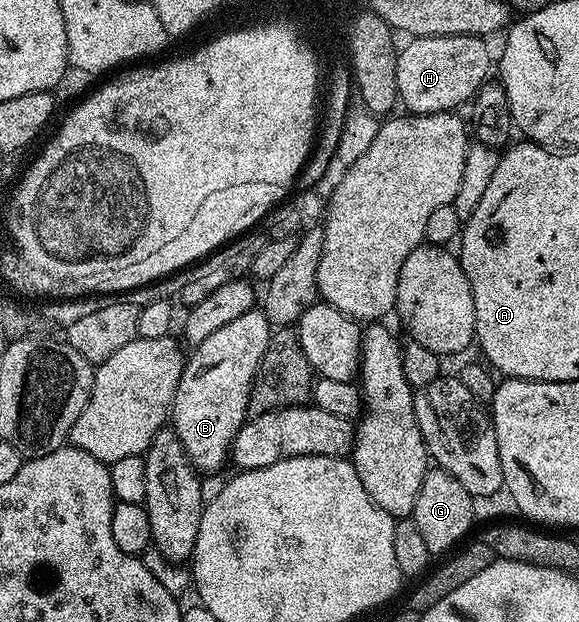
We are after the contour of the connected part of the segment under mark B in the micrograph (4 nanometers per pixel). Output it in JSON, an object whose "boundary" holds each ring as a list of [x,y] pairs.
{"boundary":[[[253,309],[191,348],[172,398],[170,427],[197,472],[216,471],[229,462],[234,437],[249,418],[250,389],[272,332],[263,310]]]}

